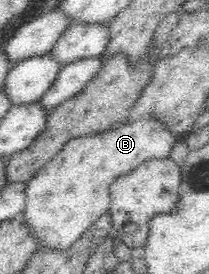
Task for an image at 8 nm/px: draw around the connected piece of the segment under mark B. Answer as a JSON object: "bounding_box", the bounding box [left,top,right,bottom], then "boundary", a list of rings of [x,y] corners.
{"bounding_box":[22,116,181,248],"boundary":[[[155,116],[131,120],[127,117],[120,122],[113,122],[106,130],[81,134],[71,138],[59,153],[44,165],[27,182],[27,199],[22,212],[23,219],[30,225],[31,232],[35,232],[41,240],[41,245],[49,248],[68,248],[72,246],[91,225],[101,217],[103,213],[109,212],[110,208],[110,187],[111,184],[124,173],[135,169],[136,165],[143,161],[157,157],[168,158],[171,149],[175,147],[181,134],[173,132],[169,128],[169,122]]]}

